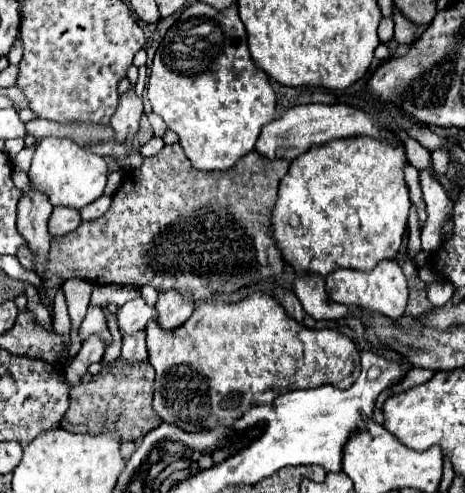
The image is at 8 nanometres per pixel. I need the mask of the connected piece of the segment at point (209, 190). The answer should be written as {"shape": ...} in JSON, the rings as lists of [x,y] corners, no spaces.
{"shape":[[[180,143],[164,145],[164,149],[158,155],[146,157],[144,163],[138,169],[130,169],[130,171],[124,173],[122,185],[112,195],[112,205],[108,207],[108,211],[102,217],[98,217],[94,221],[80,223],[76,227],[76,231],[70,231],[64,237],[52,239],[46,279],[62,277],[62,281],[68,281],[68,279],[78,277],[78,279],[98,283],[98,285],[128,285],[128,287],[134,287],[134,289],[140,289],[144,285],[152,285],[158,293],[174,289],[174,291],[186,295],[194,305],[198,305],[200,301],[212,301],[212,299],[218,299],[222,295],[230,295],[230,293],[234,293],[242,287],[256,285],[256,283],[266,281],[266,279],[276,279],[284,273],[284,261],[280,257],[280,251],[274,247],[274,239],[270,237],[270,215],[272,215],[272,207],[276,203],[276,197],[278,197],[278,183],[286,175],[288,167],[290,167],[290,163],[284,161],[284,159],[264,159],[256,151],[250,151],[228,171],[200,171],[200,169],[192,167],[192,163],[186,159]]]}

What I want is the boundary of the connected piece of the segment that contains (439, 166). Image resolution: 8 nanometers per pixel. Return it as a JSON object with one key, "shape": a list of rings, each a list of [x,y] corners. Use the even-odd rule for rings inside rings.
{"shape":[[[437,149],[431,153],[431,157],[435,173],[444,176],[449,164],[448,151],[446,149]]]}

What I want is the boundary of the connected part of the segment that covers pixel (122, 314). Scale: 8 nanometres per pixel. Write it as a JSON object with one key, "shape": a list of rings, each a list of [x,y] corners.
{"shape":[[[142,297],[122,305],[116,313],[116,323],[118,323],[118,329],[122,335],[132,335],[136,331],[142,331],[146,327],[148,321],[156,319],[154,315],[154,307],[152,305],[146,305]]]}

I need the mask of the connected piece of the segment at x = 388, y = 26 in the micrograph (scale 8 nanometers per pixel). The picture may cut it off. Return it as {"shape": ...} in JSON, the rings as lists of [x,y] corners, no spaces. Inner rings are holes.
{"shape":[[[384,17],[378,27],[378,37],[382,43],[388,43],[392,39],[392,35],[394,35],[394,21],[390,17]]]}

